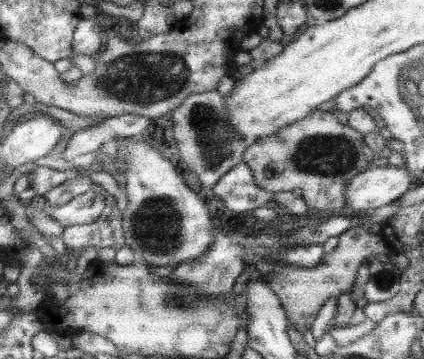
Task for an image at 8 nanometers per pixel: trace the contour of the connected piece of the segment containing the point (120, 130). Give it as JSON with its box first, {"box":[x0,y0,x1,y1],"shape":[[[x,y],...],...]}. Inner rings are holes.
{"box":[61,114,153,162],"shape":[[[137,114],[107,117],[95,126],[75,131],[67,140],[61,156],[65,162],[72,162],[117,137],[143,137],[149,122],[153,121]]]}

